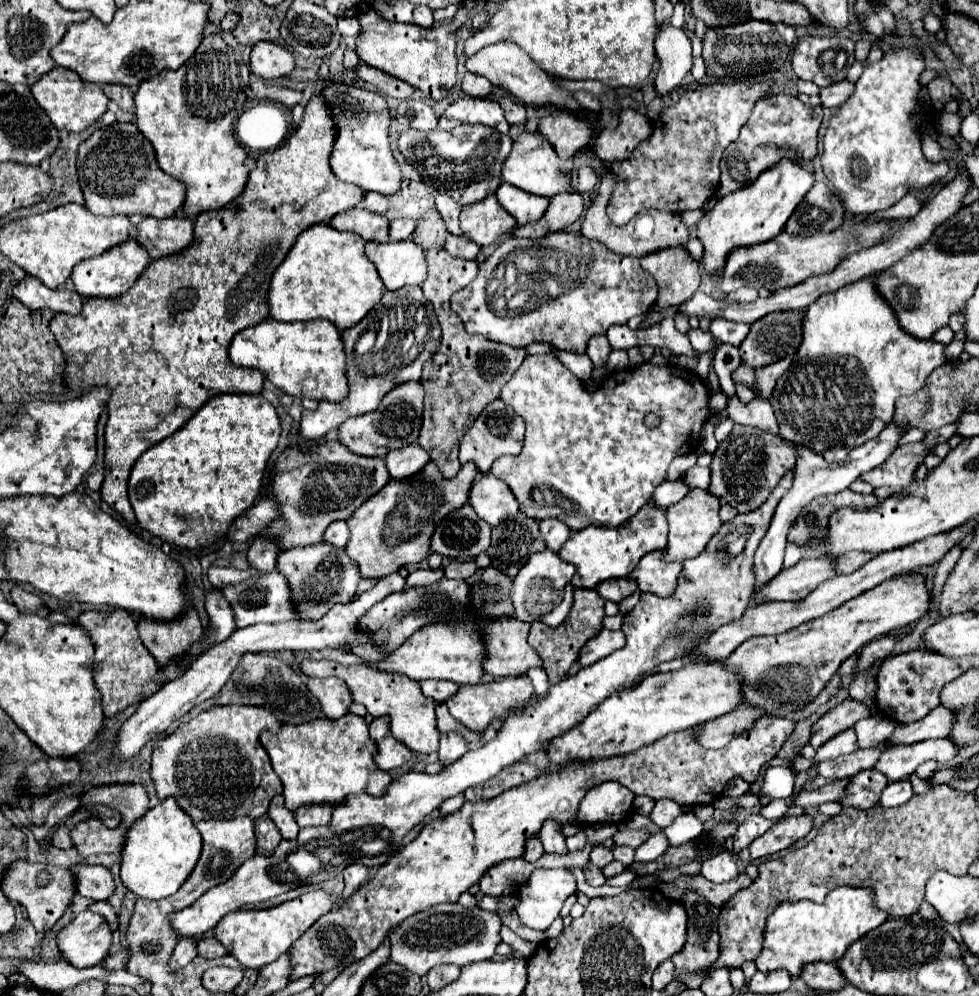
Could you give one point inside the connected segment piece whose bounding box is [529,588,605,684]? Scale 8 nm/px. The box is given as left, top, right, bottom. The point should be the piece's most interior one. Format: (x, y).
(559, 648)

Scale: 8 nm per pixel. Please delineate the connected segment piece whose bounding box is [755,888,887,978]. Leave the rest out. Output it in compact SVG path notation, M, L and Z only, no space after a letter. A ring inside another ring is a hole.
M835 888L821 904L805 900L781 902L767 918L763 950L755 958L757 970L773 972L783 968L795 978L807 962L837 962L847 946L887 920L887 912L875 908L873 896L873 888Z

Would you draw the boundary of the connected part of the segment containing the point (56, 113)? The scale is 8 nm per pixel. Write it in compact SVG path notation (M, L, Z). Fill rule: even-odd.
M55 66L37 84L33 84L31 92L39 102L39 106L47 112L49 120L55 124L55 128L67 132L83 132L87 126L91 126L95 120L99 120L105 114L109 104L109 98L103 94L99 84L83 84L77 72L59 66Z

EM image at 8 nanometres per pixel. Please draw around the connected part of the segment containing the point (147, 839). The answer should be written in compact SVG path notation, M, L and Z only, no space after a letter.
M169 796L155 808L149 808L127 832L121 856L121 880L139 898L161 900L173 896L183 886L183 880L191 876L201 848L203 840L195 822L179 808L175 798Z

